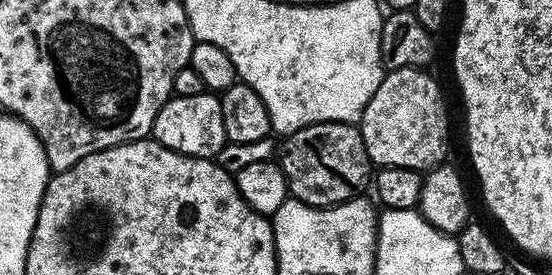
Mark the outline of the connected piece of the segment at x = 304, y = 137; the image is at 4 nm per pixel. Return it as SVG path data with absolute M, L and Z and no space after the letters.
M319 122L308 124L298 132L290 132L279 144L279 163L283 170L283 178L287 178L287 186L292 199L310 204L312 208L332 208L334 204L342 204L348 200L356 200L361 192L371 184L371 161L367 154L367 146L363 142L363 134L357 124L343 122Z

